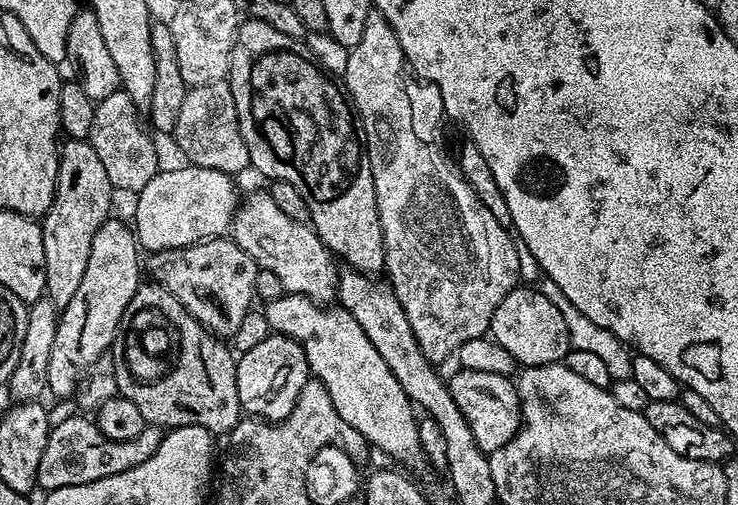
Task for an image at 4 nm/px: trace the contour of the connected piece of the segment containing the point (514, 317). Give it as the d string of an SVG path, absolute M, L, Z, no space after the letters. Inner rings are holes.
M517 286L502 298L498 310L494 310L490 336L510 350L517 365L530 368L563 361L572 348L561 311L544 293L532 286Z

